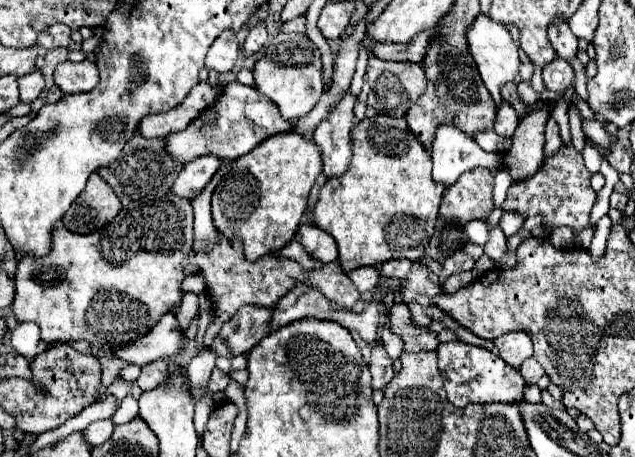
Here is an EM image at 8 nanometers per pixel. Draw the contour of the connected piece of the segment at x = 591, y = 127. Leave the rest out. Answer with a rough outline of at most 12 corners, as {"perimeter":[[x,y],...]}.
{"perimeter":[[581,118],[581,128],[593,142],[609,146],[611,136],[601,122]]}

